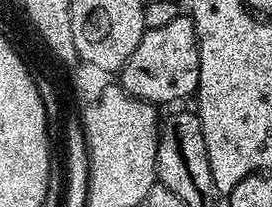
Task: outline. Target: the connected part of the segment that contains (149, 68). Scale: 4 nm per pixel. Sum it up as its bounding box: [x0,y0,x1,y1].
[117,16,199,104]

